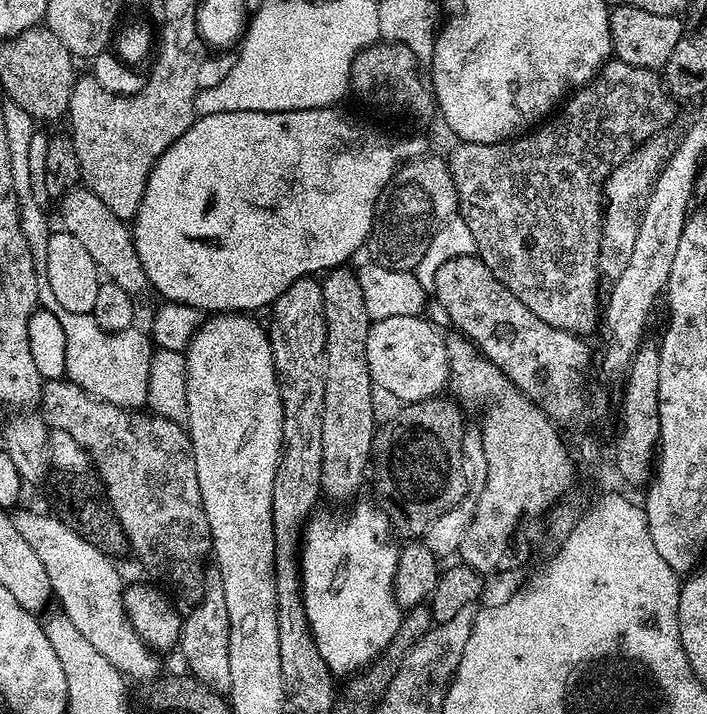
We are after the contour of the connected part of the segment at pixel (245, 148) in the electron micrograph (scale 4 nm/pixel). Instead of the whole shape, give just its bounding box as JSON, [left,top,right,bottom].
[131,107,425,314]

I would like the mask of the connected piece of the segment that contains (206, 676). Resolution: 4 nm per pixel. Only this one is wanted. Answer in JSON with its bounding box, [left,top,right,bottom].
[178,575,230,693]

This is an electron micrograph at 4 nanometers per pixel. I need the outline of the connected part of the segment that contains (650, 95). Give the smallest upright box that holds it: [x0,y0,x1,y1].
[447,58,677,334]

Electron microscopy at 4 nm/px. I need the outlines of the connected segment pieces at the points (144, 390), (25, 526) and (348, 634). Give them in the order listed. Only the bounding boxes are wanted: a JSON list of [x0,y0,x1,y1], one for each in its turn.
[[64,312,154,410],[12,512,161,682],[300,500,402,678]]

